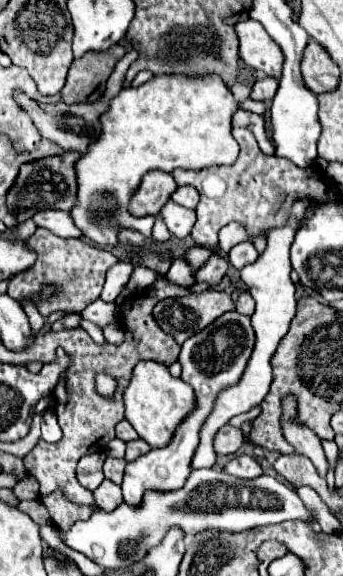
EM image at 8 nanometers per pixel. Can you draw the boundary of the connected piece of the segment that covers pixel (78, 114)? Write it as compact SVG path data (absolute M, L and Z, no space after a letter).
M132 49L116 64L113 74L111 74L107 81L106 90L97 102L73 104L73 106L67 106L63 102L59 102L59 104L39 104L39 102L29 100L23 94L17 94L17 100L23 106L23 110L29 112L29 116L33 118L33 122L39 128L43 138L55 142L63 150L73 150L73 152L81 152L83 154L83 152L87 152L89 144L99 136L99 116L103 112L107 112L109 102L111 102L113 96L117 96L121 92L121 82L125 78L125 72L136 61L138 55L138 51Z

